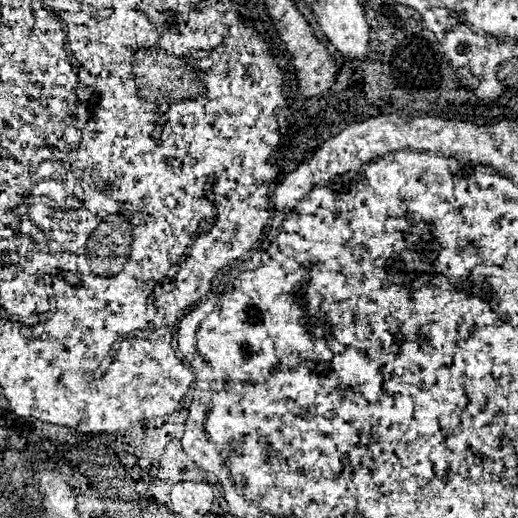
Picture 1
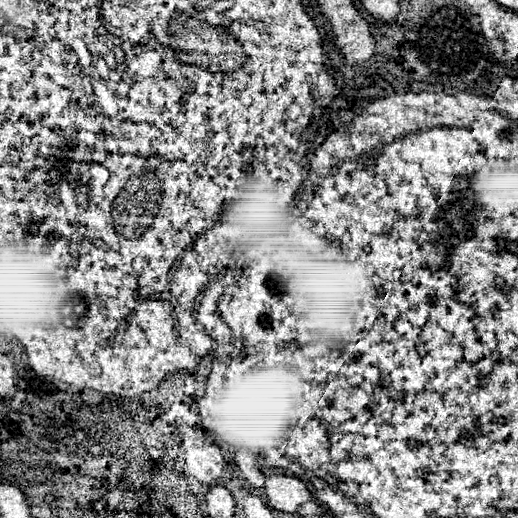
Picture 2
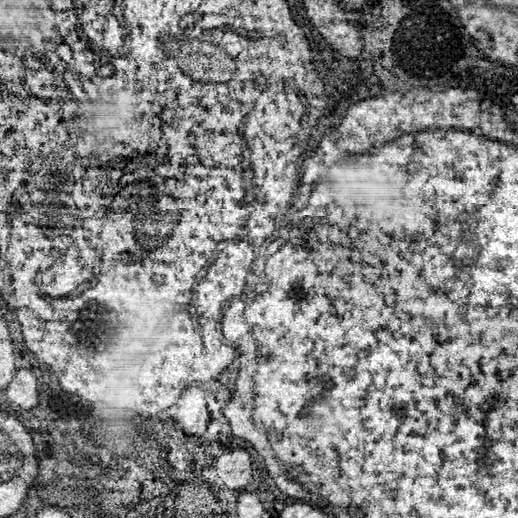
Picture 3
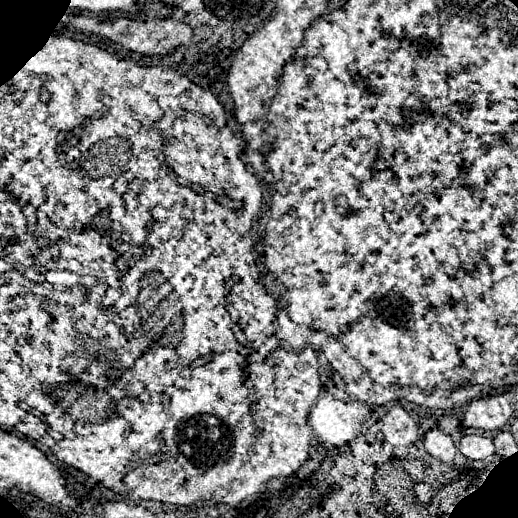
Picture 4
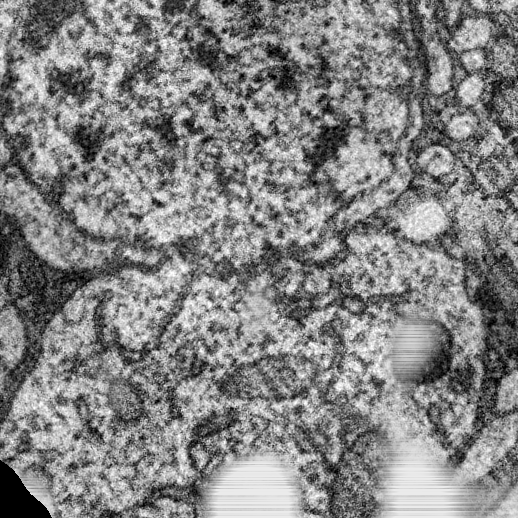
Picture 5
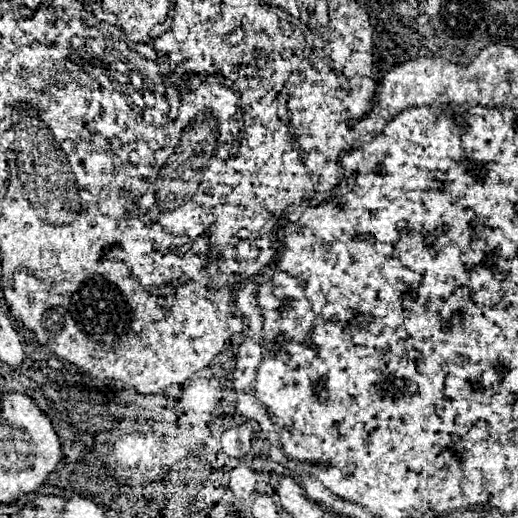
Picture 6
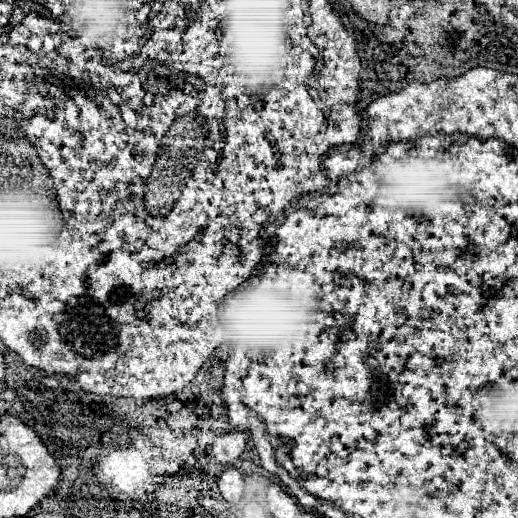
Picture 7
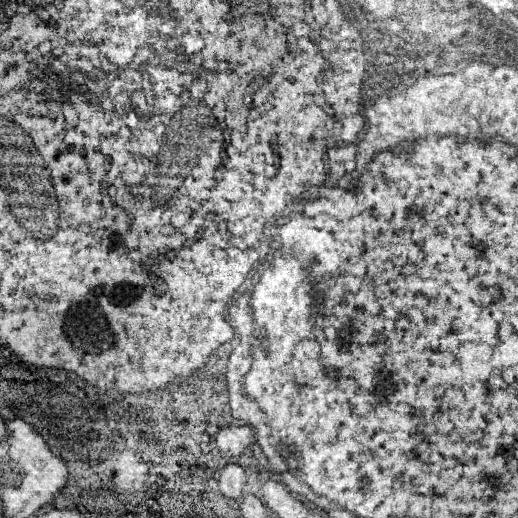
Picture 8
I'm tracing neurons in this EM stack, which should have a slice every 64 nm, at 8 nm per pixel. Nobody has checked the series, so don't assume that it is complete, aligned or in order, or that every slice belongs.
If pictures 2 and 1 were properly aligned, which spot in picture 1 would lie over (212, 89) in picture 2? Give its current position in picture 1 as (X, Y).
(182, 121)

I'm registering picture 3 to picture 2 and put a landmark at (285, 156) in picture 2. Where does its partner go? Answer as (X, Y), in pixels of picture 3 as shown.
(272, 163)

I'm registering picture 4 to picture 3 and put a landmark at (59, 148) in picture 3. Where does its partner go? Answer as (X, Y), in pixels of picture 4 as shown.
(66, 330)

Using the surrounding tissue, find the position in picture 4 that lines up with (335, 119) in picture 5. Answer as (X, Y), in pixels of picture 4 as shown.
(422, 317)

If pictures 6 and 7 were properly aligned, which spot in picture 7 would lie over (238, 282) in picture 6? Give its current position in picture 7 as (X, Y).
(222, 295)

